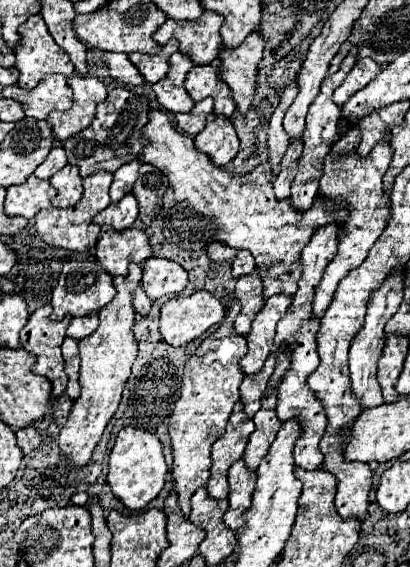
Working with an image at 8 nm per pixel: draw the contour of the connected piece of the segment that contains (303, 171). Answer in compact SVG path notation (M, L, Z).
M353 47L349 51L349 55L343 59L343 63L339 65L339 71L325 77L325 81L321 83L321 91L319 91L317 99L309 107L307 125L305 125L305 131L303 131L303 143L305 143L305 147L303 147L303 155L299 159L297 177L295 177L293 185L291 185L291 203L299 211L307 211L313 205L315 195L319 193L319 179L323 175L323 159L331 151L331 141L337 137L337 121L339 121L339 113L341 113L341 109L333 103L333 91L345 81L347 73L351 71L351 67L357 61L357 55L359 55L359 51L357 51L357 47Z

